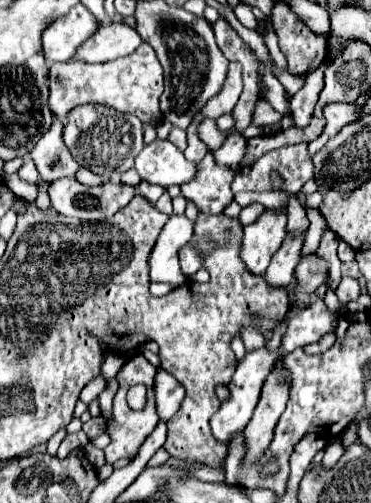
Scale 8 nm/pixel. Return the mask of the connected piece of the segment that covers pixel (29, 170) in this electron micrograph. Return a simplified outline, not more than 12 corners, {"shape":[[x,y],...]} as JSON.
{"shape":[[25,160],[19,170],[19,178],[37,184],[37,172],[33,160]]}

